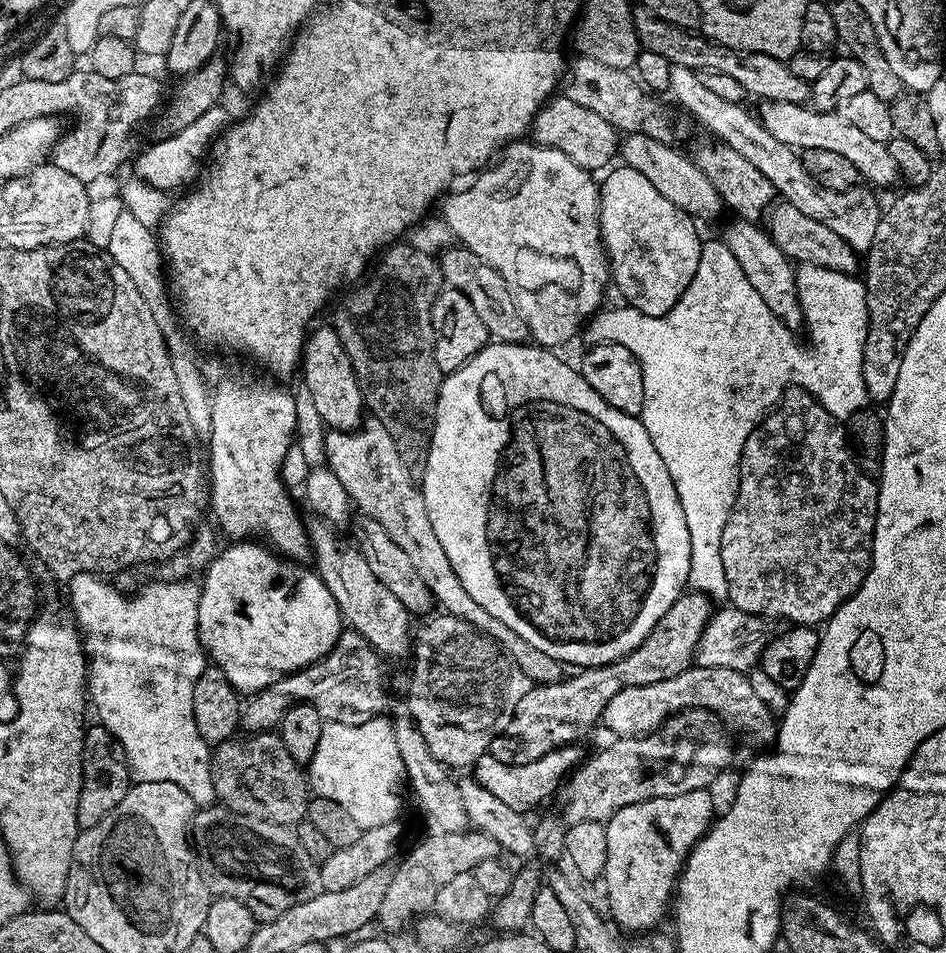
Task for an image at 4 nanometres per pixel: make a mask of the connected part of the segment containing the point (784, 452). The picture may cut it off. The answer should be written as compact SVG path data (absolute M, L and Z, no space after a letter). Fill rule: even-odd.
M788 388L776 404L776 407L764 417L764 420L746 438L746 446L742 446L740 459L740 485L736 491L736 501L732 507L730 518L726 522L726 530L722 530L722 570L728 583L728 600L731 607L746 610L755 616L773 618L781 616L784 620L793 620L796 626L823 625L836 611L860 589L872 561L872 535L876 525L878 510L877 481L866 476L856 465L856 457L848 443L848 433L841 421L834 419L823 406L809 394L805 388Z

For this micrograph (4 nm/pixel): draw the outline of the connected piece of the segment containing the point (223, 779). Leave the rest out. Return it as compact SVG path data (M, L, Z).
M275 731L237 734L232 739L215 745L212 754L212 777L216 799L229 813L250 820L265 820L285 826L295 826L308 815L310 785L305 769L290 758L290 750Z

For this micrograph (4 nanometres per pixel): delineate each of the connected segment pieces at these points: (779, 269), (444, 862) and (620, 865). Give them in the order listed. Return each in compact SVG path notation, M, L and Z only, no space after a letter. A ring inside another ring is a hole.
M732 218L722 233L724 245L734 254L742 274L746 274L754 294L770 306L770 314L789 330L800 330L805 327L804 311L796 289L796 268L793 261L772 241L771 236L759 223L750 220ZM760 227L760 228L759 228Z
M465 830L463 832L441 832L437 831L436 836L428 836L421 844L412 848L412 853L401 862L395 865L392 872L390 886L386 886L386 895L382 897L382 906L378 910L376 920L388 932L400 932L404 927L411 925L417 918L431 913L434 906L434 898L438 898L438 890L455 878L457 874L466 874L478 866L478 862L495 860L498 856L498 845L494 838L490 838L485 832L479 830Z
M699 788L690 790L686 794L674 794L666 798L634 802L630 806L622 806L622 810L615 812L604 824L606 866L602 883L608 891L609 913L607 912L607 915L618 928L620 926L632 932L628 934L644 934L647 928L654 927L667 912L669 915L680 873L684 871L684 863L688 861L688 854L714 823L710 793L711 791Z

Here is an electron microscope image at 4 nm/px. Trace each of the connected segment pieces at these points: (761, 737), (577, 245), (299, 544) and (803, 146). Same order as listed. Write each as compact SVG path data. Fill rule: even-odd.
M702 666L687 668L682 670L682 674L674 674L674 678L665 678L663 682L650 682L649 684L639 684L638 686L626 686L610 698L602 717L603 727L608 727L613 737L623 738L626 736L648 736L655 732L668 717L675 712L684 712L688 708L705 708L713 716L719 718L729 729L741 732L744 736L749 736L756 744L771 745L776 739L778 731L777 721L772 721L772 712L764 705L762 697L756 693L754 685L748 681L749 677L738 670L722 670L718 666Z
M513 142L503 149L503 156L504 180L498 181L496 188L464 188L461 192L454 193L455 191L453 191L451 194L445 195L442 200L442 205L444 204L442 217L448 223L453 237L463 247L474 250L474 254L478 254L478 258L482 258L482 262L494 266L494 270L498 270L498 274L502 274L502 278L506 278L506 286L510 286L510 294L514 298L518 310L526 318L531 339L540 346L564 344L579 328L581 331L585 327L589 318L596 315L598 309L605 303L605 301L603 302L604 287L609 287L610 284L608 254L604 250L604 237L600 226L600 186L593 173L587 172L575 162L570 162L570 158L566 158L566 154L562 154L560 148L547 148L546 145L535 142Z
M212 360L203 365L202 368L204 379L210 385L210 407L212 410L212 435L210 443L206 448L206 475L210 481L210 512L211 515L216 515L215 527L221 533L225 532L232 542L263 542L267 547L271 548L273 552L284 557L285 560L294 560L297 562L304 562L311 557L312 542L308 538L308 528L306 527L306 520L300 517L300 512L296 509L294 501L288 497L288 488L284 485L284 480L280 477L280 467L284 464L284 459L288 456L288 451L293 451L294 437L296 434L296 398L291 391L287 392L284 388L279 388L271 379L255 380L250 373L244 368L231 368L228 364L223 364L220 360Z
M763 101L759 105L758 119L778 142L786 142L791 148L797 150L831 150L838 154L843 154L851 164L854 170L858 170L861 177L871 185L881 184L888 188L895 180L901 179L898 166L894 166L894 158L890 154L887 144L874 142L874 138L862 134L858 126L853 126L851 122L846 122L835 110L831 112L820 112L817 108L805 106L800 102L770 102Z

